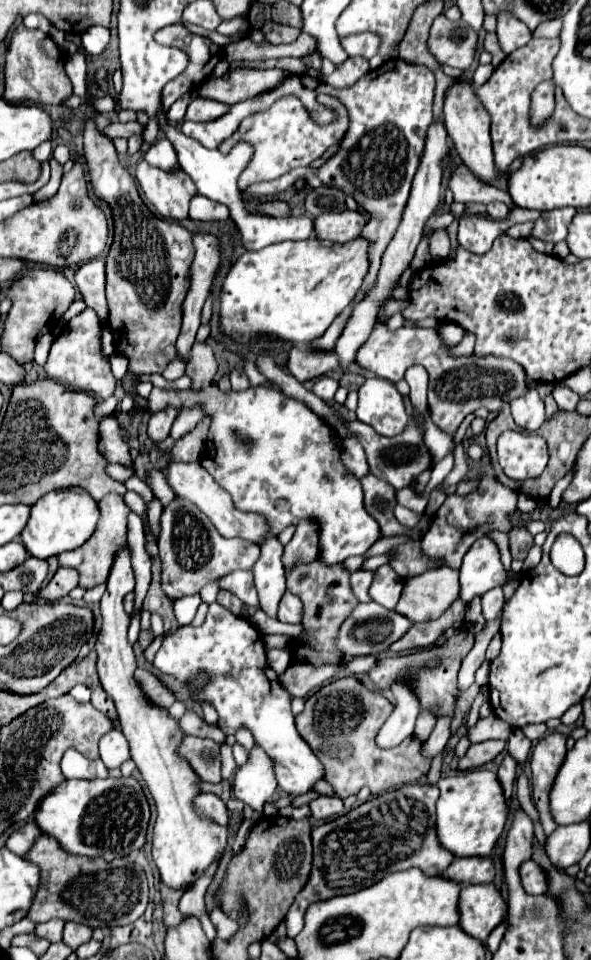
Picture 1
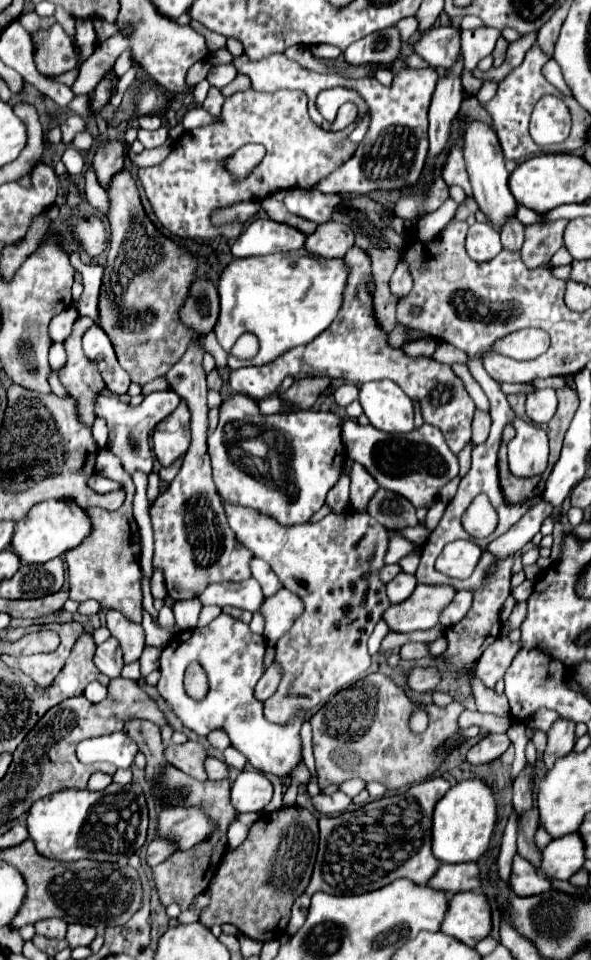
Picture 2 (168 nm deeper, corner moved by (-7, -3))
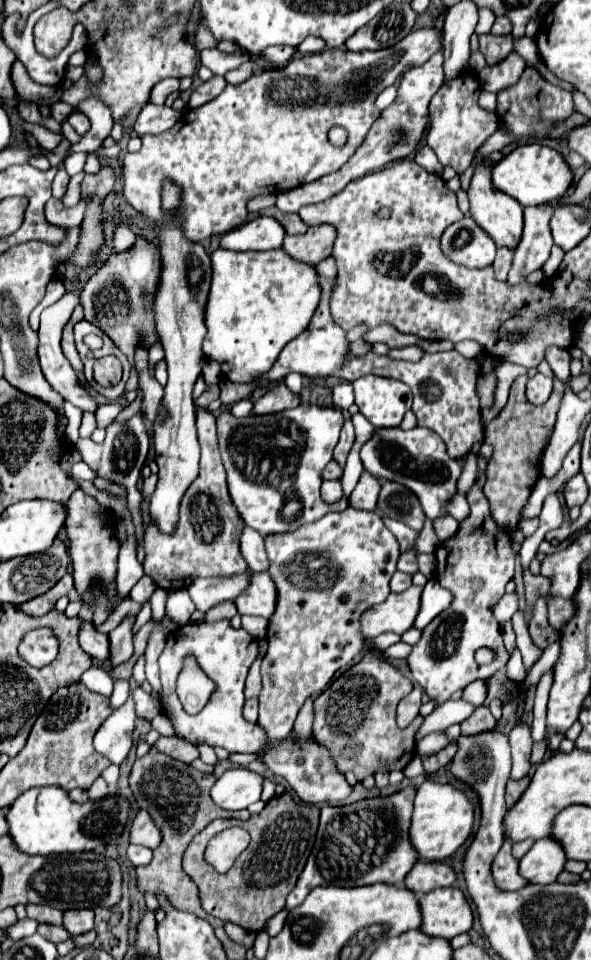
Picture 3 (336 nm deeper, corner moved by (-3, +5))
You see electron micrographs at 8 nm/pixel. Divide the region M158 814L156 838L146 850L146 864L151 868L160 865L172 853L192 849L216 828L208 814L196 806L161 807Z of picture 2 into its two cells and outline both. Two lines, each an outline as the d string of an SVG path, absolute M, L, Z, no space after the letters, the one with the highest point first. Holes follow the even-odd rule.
M196 806L161 807L158 814L156 838L172 842L178 852L192 849L216 828L208 814Z
M155 838L147 847L146 864L151 868L156 867L156 865L160 865L167 857L172 856L172 853L176 852L178 852L178 850L176 846L173 846L172 842L161 840L161 838Z

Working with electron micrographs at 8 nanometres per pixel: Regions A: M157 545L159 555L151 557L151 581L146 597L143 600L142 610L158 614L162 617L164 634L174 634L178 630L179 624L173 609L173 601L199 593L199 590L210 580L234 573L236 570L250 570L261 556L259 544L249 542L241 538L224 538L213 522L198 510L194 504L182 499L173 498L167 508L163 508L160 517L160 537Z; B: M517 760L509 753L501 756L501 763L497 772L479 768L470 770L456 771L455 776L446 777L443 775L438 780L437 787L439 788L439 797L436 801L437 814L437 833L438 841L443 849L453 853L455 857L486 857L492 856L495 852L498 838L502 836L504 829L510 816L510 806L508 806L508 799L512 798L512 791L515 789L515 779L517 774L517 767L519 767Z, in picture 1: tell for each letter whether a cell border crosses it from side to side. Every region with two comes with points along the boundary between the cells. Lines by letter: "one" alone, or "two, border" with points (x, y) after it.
A: two, border (159, 555), (160, 587), (172, 601)
B: two, border (497, 772), (497, 777), (507, 799)

